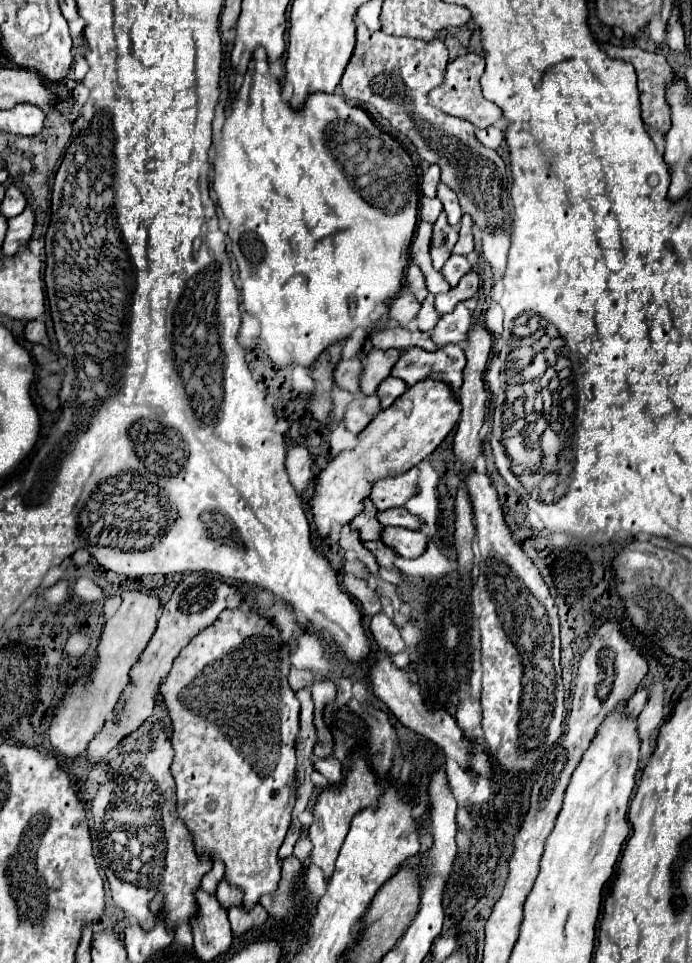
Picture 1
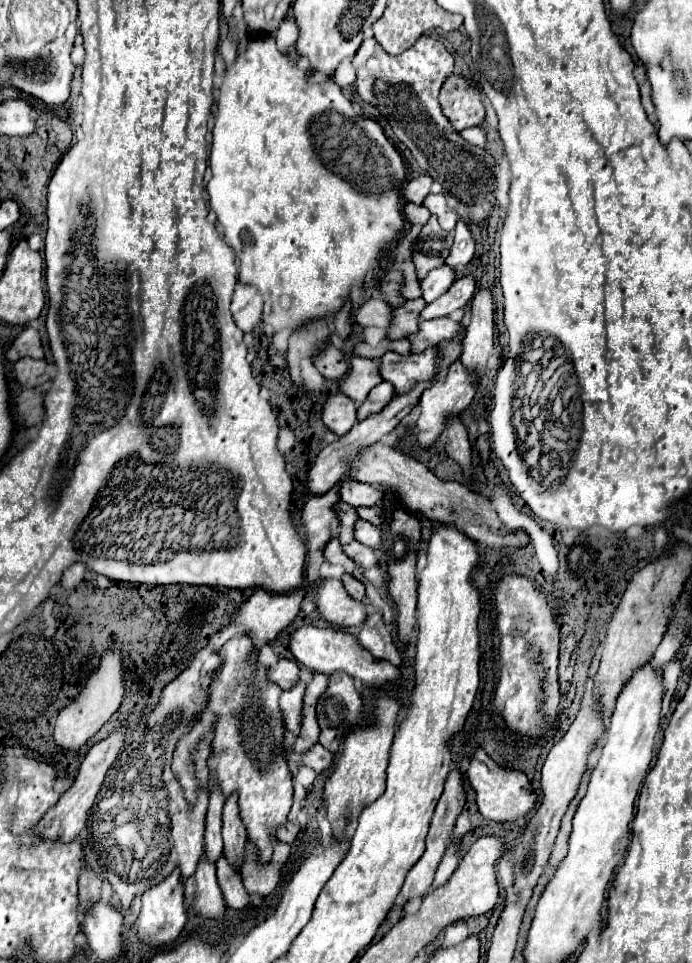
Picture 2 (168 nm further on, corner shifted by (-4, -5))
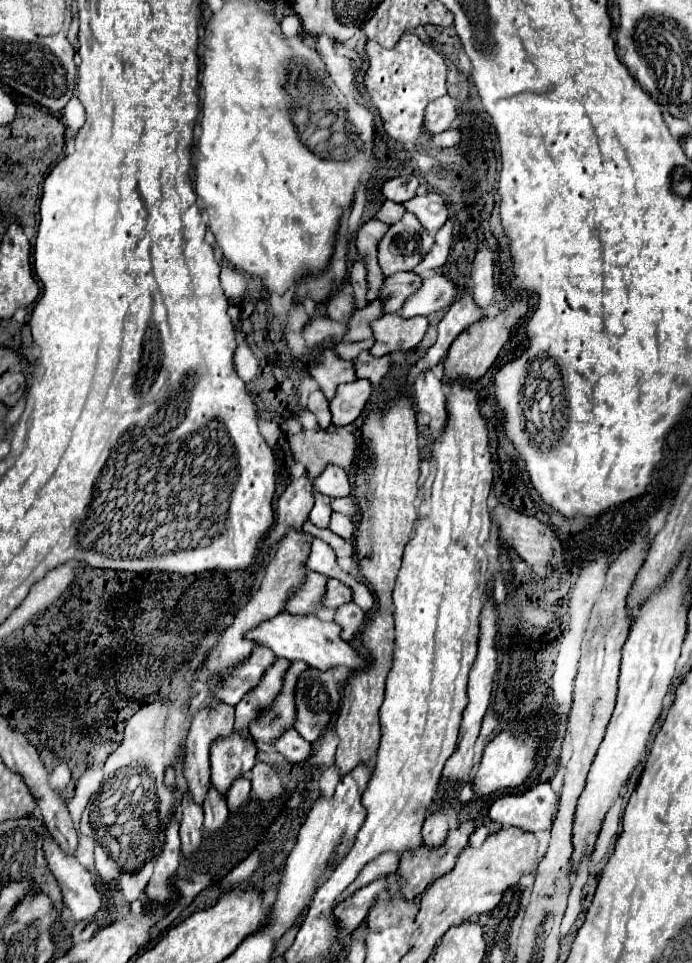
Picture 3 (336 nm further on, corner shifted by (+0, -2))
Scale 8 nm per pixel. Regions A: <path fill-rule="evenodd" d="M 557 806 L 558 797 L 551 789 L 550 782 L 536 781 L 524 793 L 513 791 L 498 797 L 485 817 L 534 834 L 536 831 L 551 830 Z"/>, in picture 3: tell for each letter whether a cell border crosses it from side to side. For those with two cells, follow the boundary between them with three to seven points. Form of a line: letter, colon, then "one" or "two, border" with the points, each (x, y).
A: one

